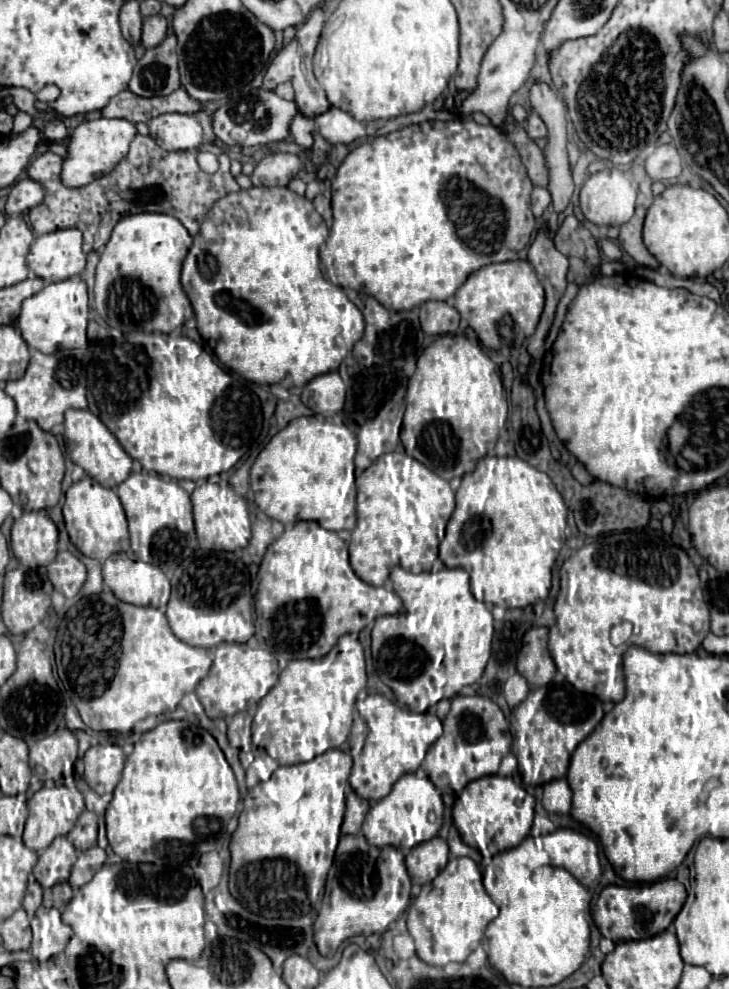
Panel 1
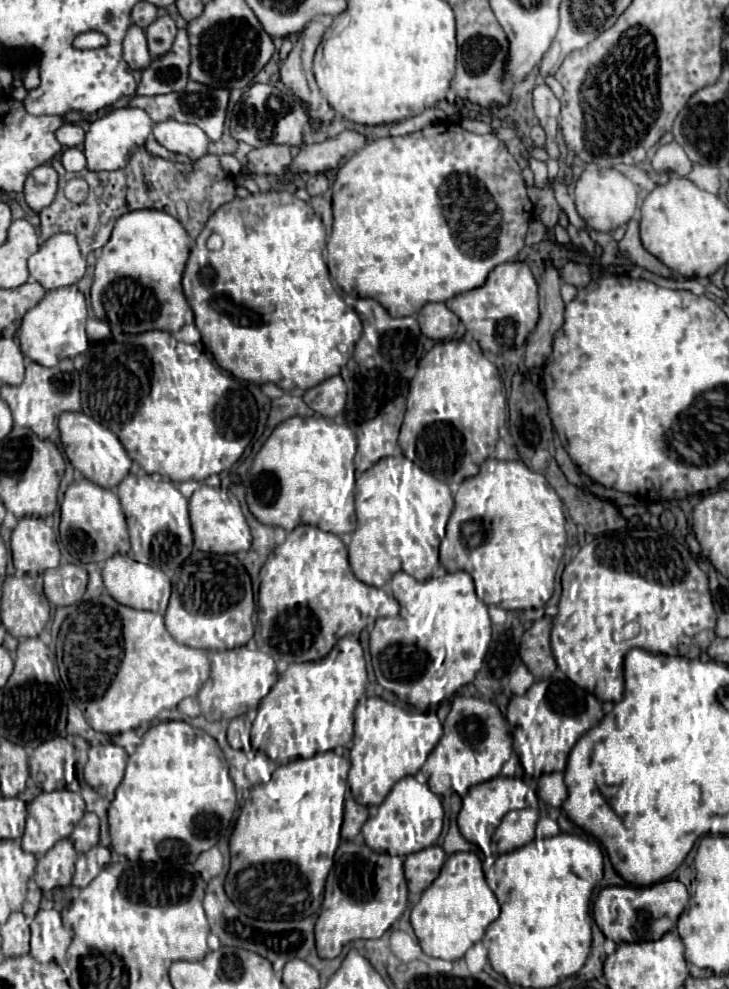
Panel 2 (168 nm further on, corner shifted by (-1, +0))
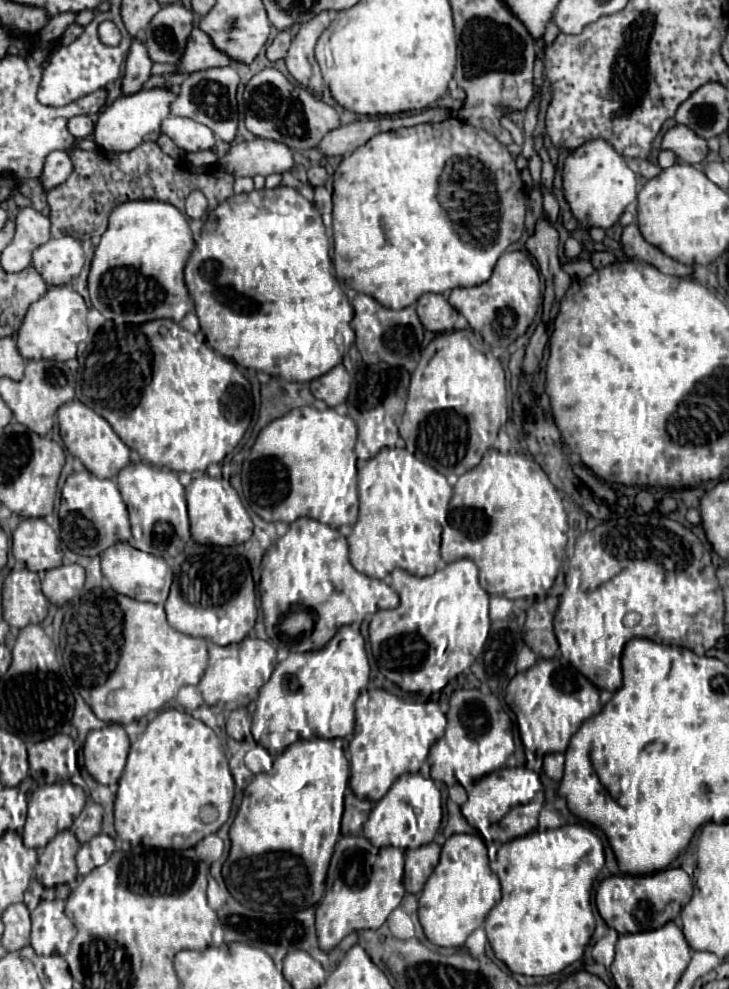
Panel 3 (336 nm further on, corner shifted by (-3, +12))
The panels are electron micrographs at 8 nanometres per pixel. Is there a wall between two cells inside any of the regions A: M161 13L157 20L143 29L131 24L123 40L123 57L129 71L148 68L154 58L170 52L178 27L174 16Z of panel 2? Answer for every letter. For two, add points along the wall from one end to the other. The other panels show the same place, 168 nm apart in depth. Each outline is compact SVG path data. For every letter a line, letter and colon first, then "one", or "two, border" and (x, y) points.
A: two, border (145, 29), (144, 35), (147, 49), (152, 59)

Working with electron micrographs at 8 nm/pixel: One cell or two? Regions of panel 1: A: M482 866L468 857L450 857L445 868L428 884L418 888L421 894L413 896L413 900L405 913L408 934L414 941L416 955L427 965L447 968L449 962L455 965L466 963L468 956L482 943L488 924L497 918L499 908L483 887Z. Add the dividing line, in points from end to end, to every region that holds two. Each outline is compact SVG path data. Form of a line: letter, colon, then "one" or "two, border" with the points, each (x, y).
A: one

